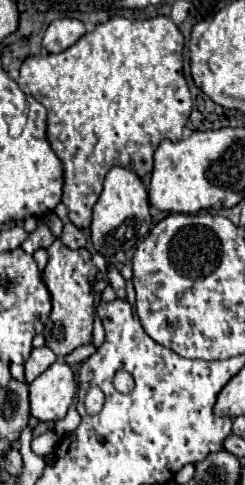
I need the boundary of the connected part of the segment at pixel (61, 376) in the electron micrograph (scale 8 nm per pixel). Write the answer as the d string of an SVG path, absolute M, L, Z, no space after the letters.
M57 360L29 384L31 414L41 422L55 422L67 414L75 394L77 384L71 366Z

